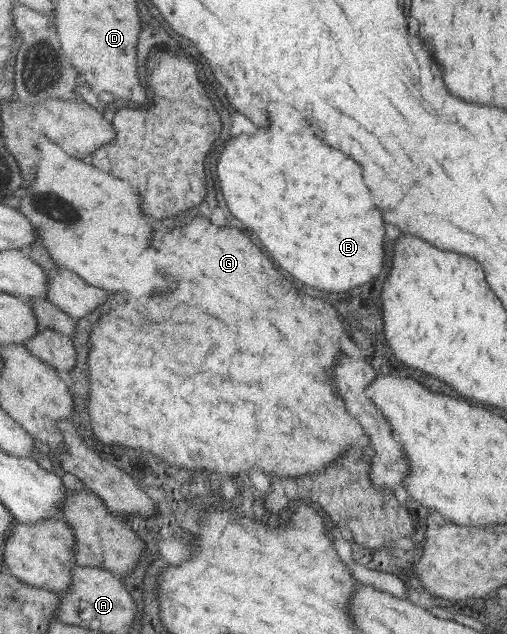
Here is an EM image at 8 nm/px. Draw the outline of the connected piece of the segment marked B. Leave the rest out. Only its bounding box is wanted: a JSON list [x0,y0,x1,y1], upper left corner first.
[217,130,383,292]

